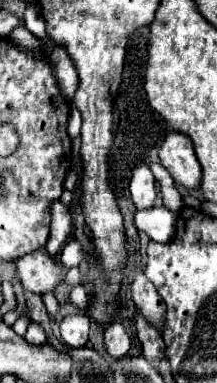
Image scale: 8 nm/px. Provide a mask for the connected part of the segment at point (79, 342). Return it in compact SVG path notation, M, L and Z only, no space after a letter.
M83 313L65 317L61 321L61 339L73 349L85 347L89 341L89 317Z

